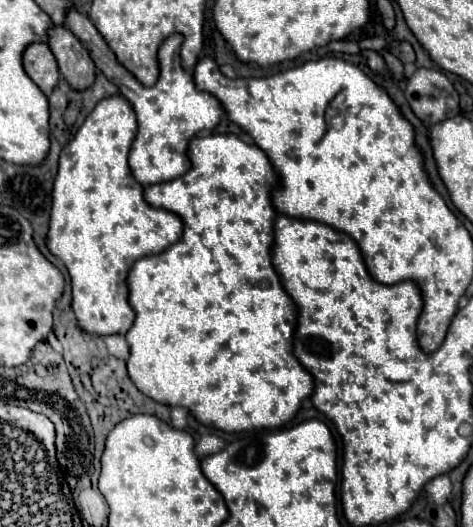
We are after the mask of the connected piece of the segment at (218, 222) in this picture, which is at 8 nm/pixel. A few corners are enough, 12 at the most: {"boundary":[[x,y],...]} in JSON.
{"boundary":[[195,137],[143,199],[127,371],[227,433],[311,395],[267,155]]}

